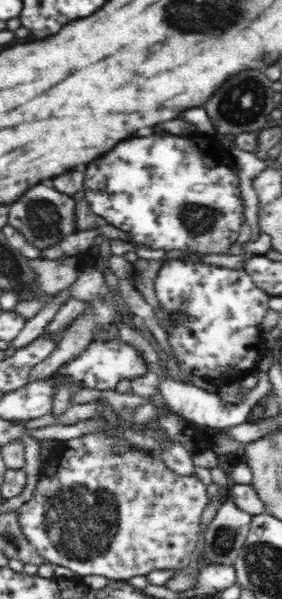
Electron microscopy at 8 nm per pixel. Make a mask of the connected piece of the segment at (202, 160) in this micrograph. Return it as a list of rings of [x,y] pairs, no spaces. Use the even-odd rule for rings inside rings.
[[[169,133],[123,141],[111,153],[103,155],[87,167],[83,191],[89,207],[107,224],[125,231],[137,247],[146,247],[153,251],[188,249],[190,253],[198,255],[227,255],[227,249],[238,241],[241,225],[245,221],[240,180],[234,162],[225,163],[223,187],[221,171],[215,173],[213,169],[209,169],[207,151],[209,149],[203,149],[203,145],[195,143],[195,140]],[[195,155],[199,159],[201,173],[195,173]]]

